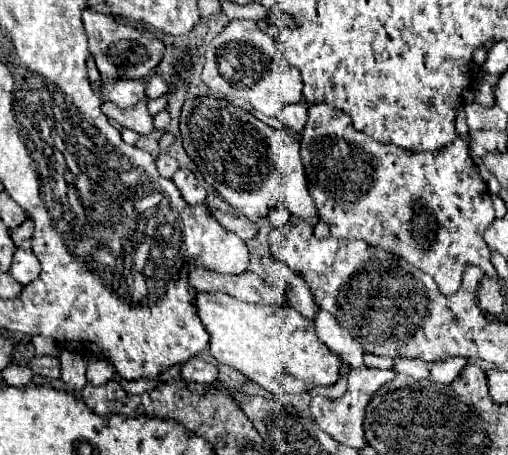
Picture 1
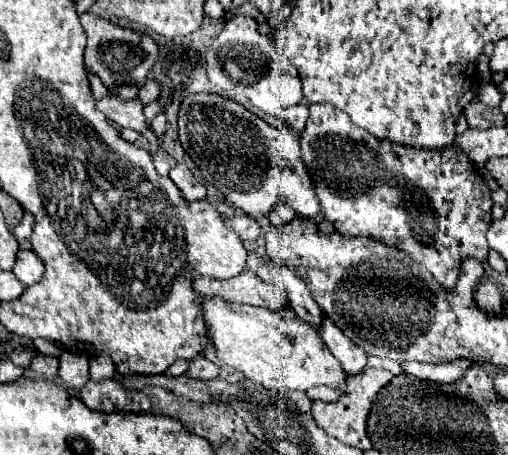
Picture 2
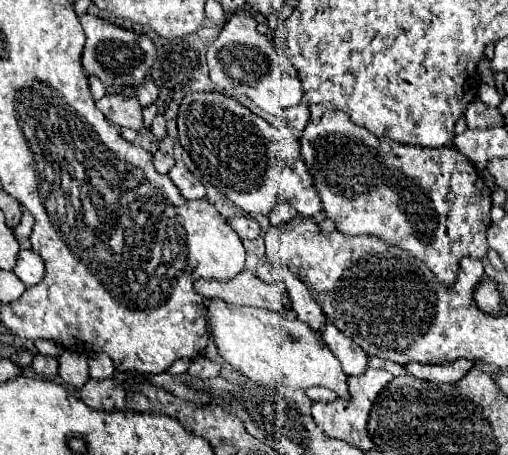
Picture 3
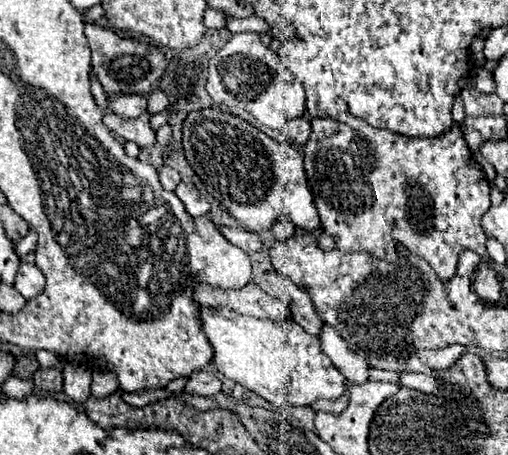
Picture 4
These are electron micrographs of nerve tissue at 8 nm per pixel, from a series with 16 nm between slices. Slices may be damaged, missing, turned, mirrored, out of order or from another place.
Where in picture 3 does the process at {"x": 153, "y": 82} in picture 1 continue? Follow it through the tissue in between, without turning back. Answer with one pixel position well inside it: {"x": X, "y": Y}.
{"x": 148, "y": 94}

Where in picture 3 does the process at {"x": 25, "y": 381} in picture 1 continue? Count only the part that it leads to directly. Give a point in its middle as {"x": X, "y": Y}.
{"x": 4, "y": 370}

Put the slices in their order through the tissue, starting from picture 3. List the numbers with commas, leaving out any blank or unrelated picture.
3, 2, 4, 1

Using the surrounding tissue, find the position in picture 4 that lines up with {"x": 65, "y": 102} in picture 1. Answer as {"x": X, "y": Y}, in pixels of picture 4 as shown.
{"x": 68, "y": 115}

